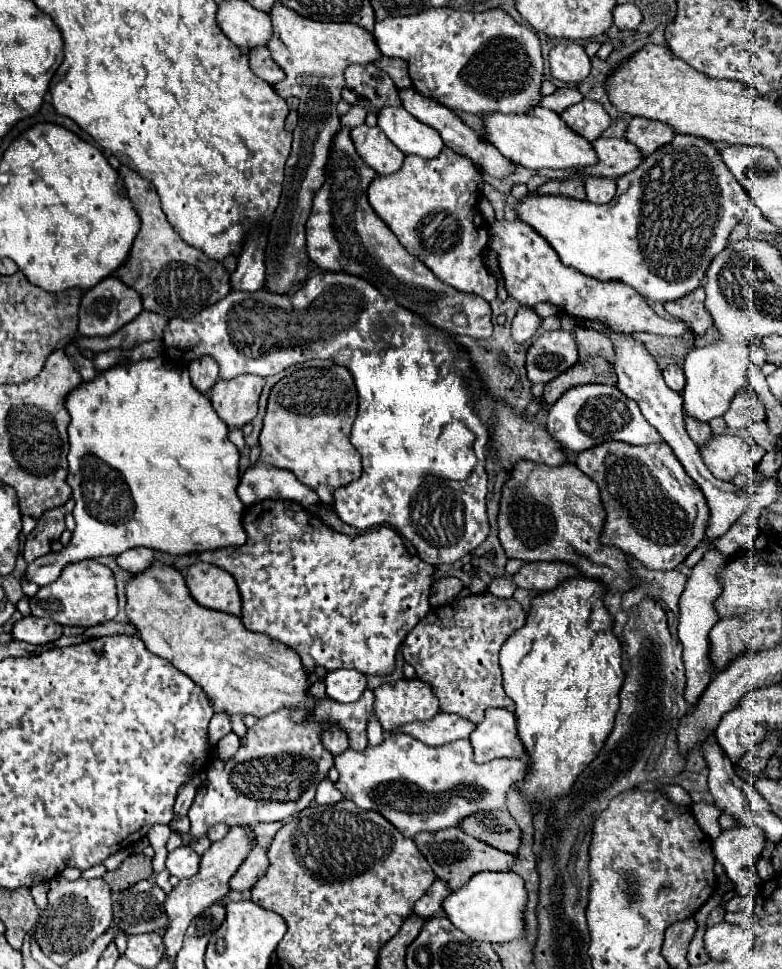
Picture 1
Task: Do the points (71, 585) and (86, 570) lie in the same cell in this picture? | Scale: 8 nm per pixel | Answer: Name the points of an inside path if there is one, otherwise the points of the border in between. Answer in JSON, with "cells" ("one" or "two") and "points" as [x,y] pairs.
{"cells":"one","points":[[82,582]]}

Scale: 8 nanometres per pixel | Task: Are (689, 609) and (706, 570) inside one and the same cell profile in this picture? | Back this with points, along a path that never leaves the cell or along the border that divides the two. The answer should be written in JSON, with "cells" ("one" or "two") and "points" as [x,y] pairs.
{"cells":"one","points":[[687,600]]}

